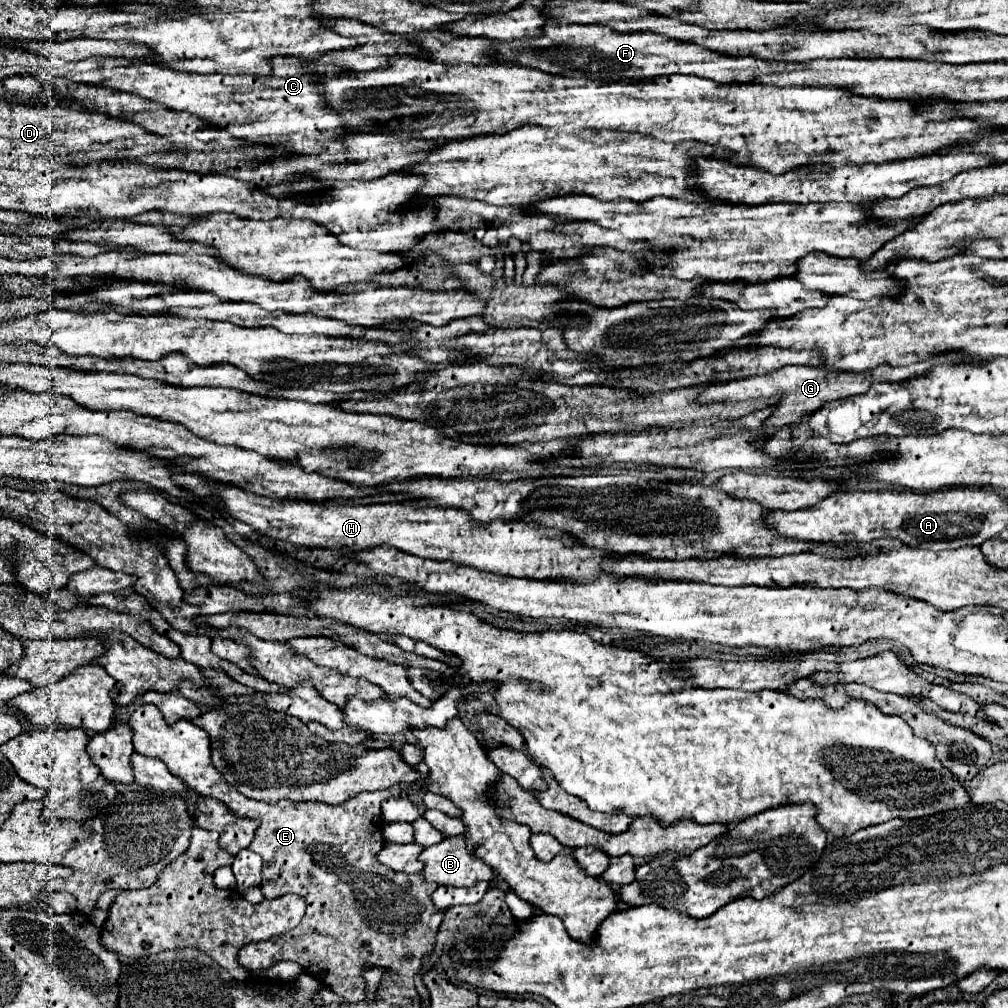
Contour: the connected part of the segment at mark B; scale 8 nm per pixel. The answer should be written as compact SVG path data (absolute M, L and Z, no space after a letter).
M462 835L444 837L438 845L425 848L420 853L424 863L424 879L450 887L472 887L480 881L492 881L494 869L468 851Z

